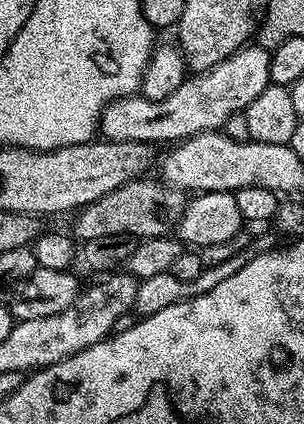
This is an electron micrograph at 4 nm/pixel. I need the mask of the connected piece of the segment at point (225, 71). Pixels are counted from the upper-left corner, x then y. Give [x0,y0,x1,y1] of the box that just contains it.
[99,44,271,144]

